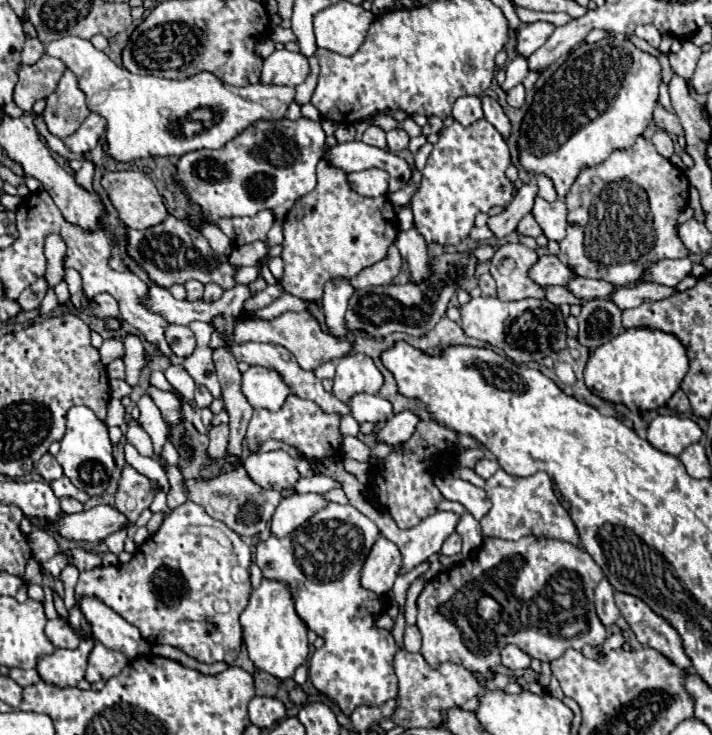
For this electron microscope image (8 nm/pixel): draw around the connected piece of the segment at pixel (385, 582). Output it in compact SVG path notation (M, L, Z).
M380 536L364 560L364 568L360 570L360 584L378 596L392 596L392 584L400 570L400 550L390 540Z

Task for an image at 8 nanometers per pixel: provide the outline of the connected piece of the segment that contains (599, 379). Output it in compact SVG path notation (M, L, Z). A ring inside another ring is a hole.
M628 328L590 354L584 368L584 380L588 390L598 398L646 412L664 406L680 388L686 372L688 356L676 336L654 328Z

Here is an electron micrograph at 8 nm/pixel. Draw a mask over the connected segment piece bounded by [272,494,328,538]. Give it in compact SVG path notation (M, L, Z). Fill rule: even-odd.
M294 494L284 498L272 516L272 534L278 538L288 536L326 504L328 502L320 494Z

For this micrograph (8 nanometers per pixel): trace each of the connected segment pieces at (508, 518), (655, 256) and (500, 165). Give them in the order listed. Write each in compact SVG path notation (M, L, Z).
M500 468L492 478L486 480L484 490L492 500L492 510L480 520L484 536L494 536L502 540L520 540L522 536L536 536L536 538L564 540L576 546L580 544L578 530L574 522L570 522L568 510L556 498L552 480L548 478L546 472L538 472L528 478L520 478Z
M640 136L634 146L622 152L612 152L600 166L580 172L564 202L568 208L568 234L560 242L560 262L572 268L576 276L608 280L614 286L626 286L640 280L642 270L662 258L688 256L686 246L676 234L676 216L686 208L688 178L682 170L660 156L650 138Z
M484 118L476 124L462 126L460 122L454 122L448 128L442 128L438 134L438 142L434 144L432 154L428 156L426 168L422 170L422 182L420 190L414 194L410 206L414 212L414 228L424 236L426 244L440 244L440 246L456 246L462 240L468 238L468 232L474 226L474 218L480 212L488 212L492 206L506 206L512 200L514 186L506 178L506 168L510 166L510 152L496 128L488 124Z

